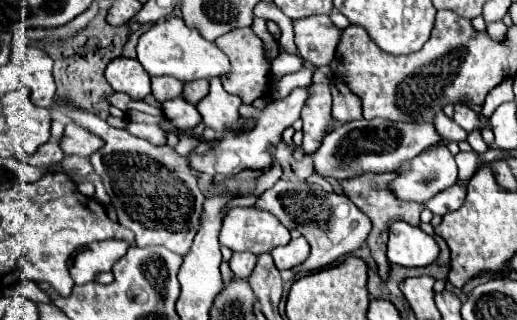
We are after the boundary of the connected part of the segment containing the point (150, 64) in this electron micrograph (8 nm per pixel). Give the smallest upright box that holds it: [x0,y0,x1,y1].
[138,17,230,81]

